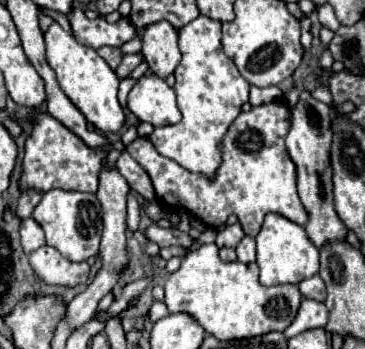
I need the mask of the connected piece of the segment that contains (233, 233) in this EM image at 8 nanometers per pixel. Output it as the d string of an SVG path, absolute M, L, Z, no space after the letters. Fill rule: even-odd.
M240 222L232 224L232 226L226 226L224 230L218 232L218 238L216 238L216 246L218 248L224 248L224 246L230 246L230 248L236 248L238 242L244 238L244 230L240 226Z

